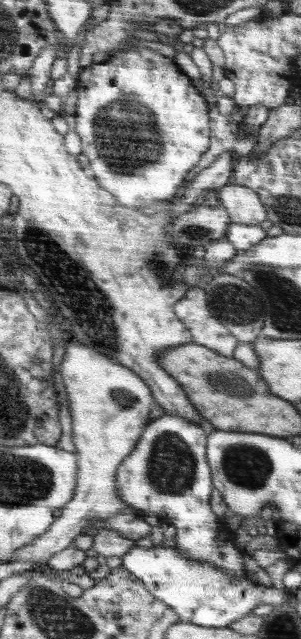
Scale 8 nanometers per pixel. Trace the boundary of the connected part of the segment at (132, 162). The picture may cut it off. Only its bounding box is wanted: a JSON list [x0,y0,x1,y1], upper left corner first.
[75,48,209,208]

